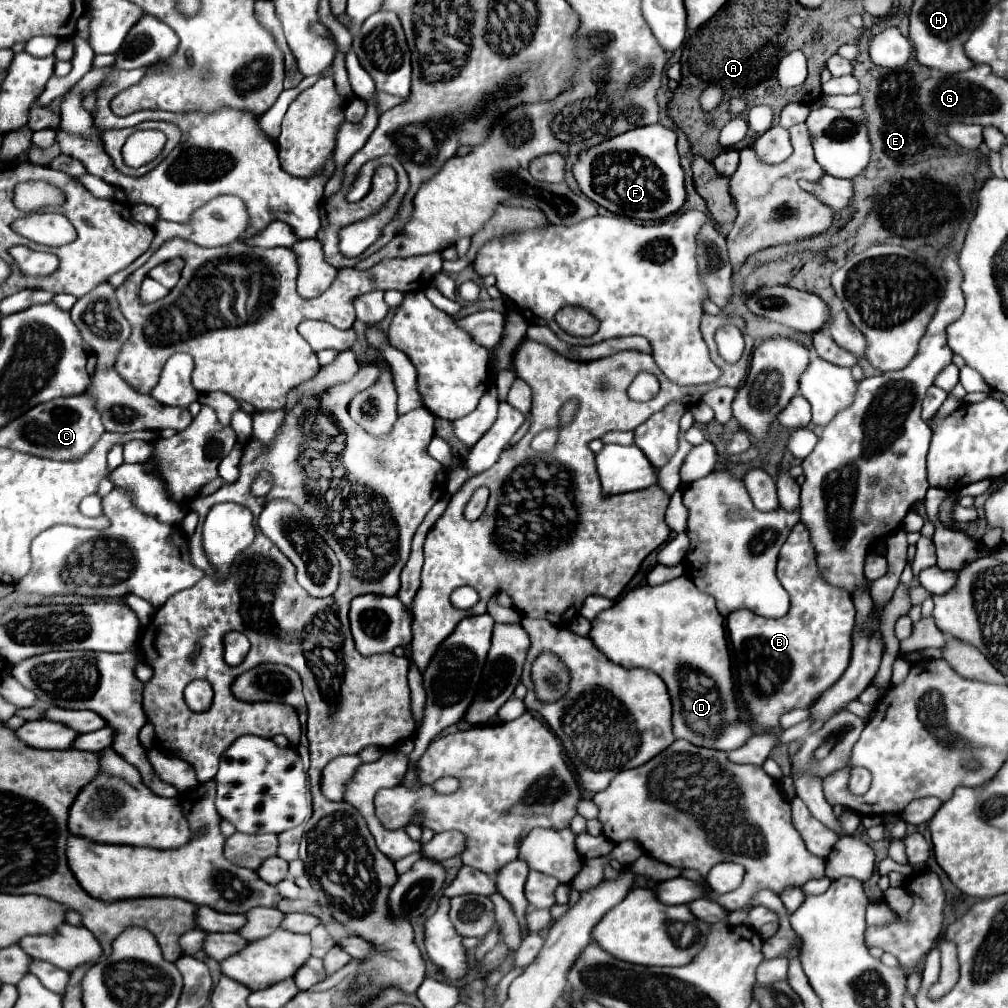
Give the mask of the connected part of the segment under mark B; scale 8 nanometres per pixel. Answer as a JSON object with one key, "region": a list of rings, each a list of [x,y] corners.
{"region":[[[801,521],[791,529],[787,541],[781,547],[777,561],[777,579],[791,597],[791,609],[785,617],[765,619],[751,611],[733,611],[727,617],[727,629],[735,649],[741,691],[759,729],[777,727],[779,717],[785,711],[791,711],[795,707],[811,707],[813,701],[843,675],[851,659],[851,633],[855,627],[855,607],[851,601],[851,593],[841,587],[829,585],[819,573],[817,551],[811,543],[809,529],[801,525]]]}

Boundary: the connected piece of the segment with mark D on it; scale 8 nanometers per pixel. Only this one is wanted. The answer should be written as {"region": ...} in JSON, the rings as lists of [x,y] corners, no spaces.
{"region":[[[687,575],[657,587],[641,585],[631,589],[615,601],[613,609],[599,613],[591,625],[591,641],[609,661],[627,669],[649,669],[665,681],[673,701],[673,733],[677,739],[687,739],[697,747],[727,753],[743,747],[755,735],[755,727],[749,723],[749,709],[741,707],[736,698],[734,663],[727,647],[723,617],[719,615],[713,597],[701,593]]]}

